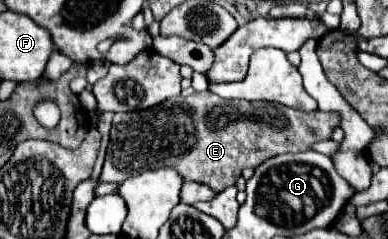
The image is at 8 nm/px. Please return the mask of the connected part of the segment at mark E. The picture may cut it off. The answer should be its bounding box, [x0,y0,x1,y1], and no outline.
[101,93,341,193]

